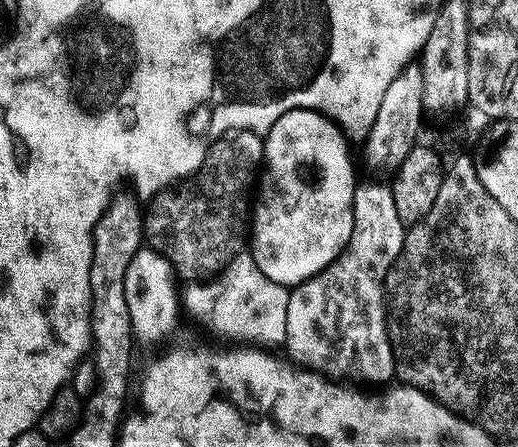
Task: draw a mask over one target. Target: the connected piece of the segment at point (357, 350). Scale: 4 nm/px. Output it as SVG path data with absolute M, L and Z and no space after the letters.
M357 182L352 198L350 241L329 267L291 288L286 317L289 360L328 377L380 383L376 385L385 384L382 382L395 376L396 366L388 340L386 280L400 255L405 230L398 209L394 209L391 186L387 182Z

